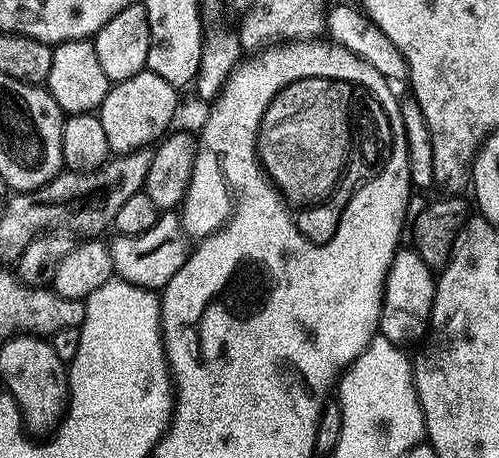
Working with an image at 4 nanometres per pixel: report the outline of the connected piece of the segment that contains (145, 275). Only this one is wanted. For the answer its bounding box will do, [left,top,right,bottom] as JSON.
[110,210,190,290]

